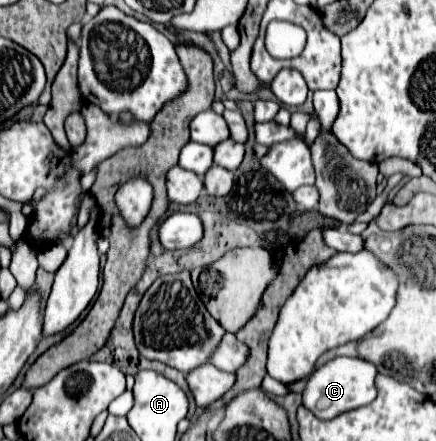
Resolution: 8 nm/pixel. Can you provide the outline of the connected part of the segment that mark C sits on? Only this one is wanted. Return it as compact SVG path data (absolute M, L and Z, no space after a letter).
M350 356L334 358L310 376L304 390L304 406L322 420L330 420L348 410L366 406L378 396L376 376L378 376L378 368L372 362L366 362L362 358L350 358Z

